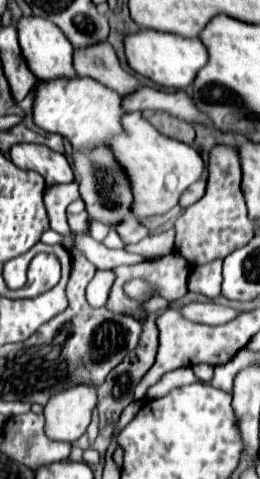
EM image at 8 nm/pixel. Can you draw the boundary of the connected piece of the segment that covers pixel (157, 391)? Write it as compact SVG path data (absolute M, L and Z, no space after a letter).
M180 368L180 370L172 370L168 372L160 382L156 382L156 386L152 386L148 390L148 398L154 400L154 398L162 398L166 396L170 390L178 388L178 386L186 386L186 384L192 384L192 382L198 382L196 376L192 374L192 368Z

